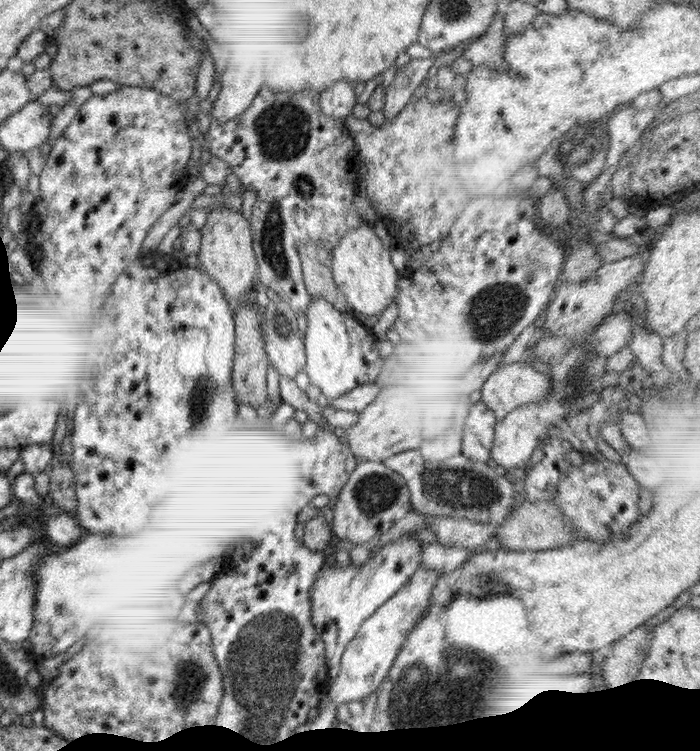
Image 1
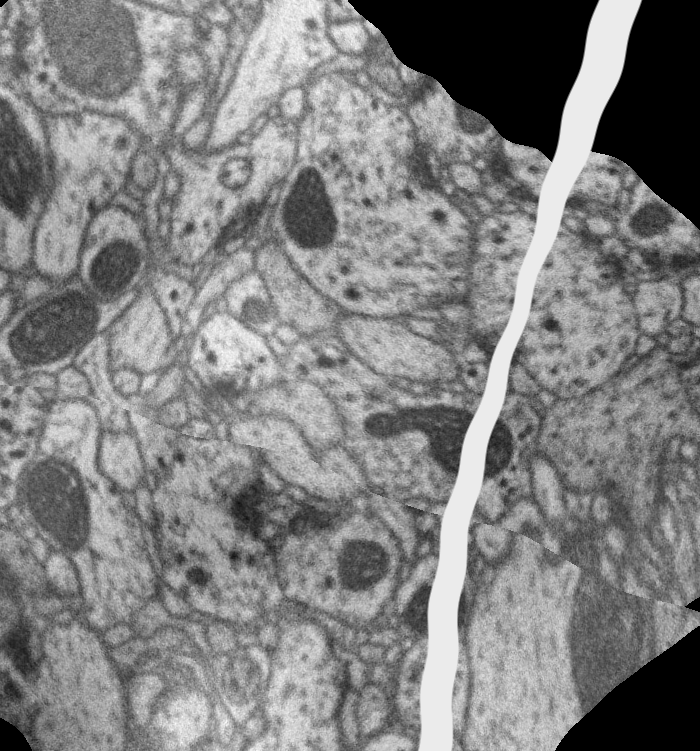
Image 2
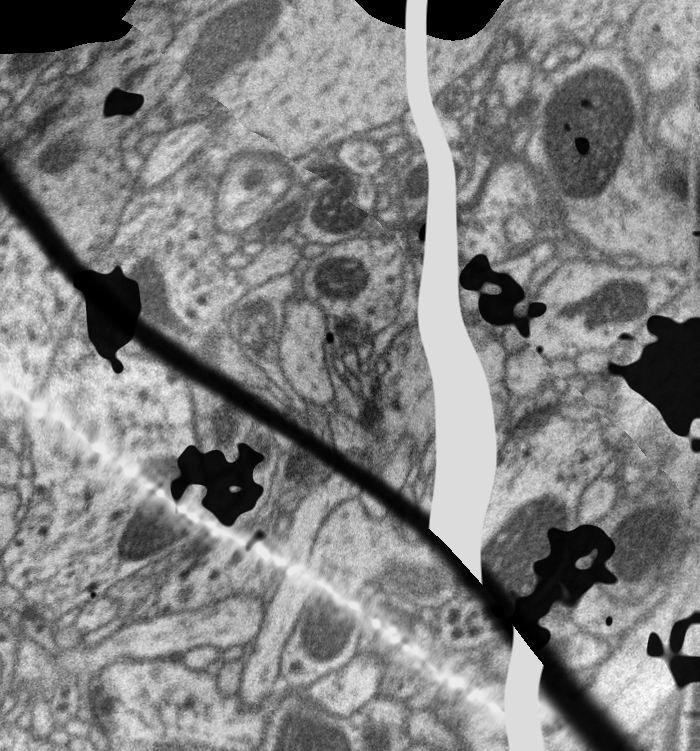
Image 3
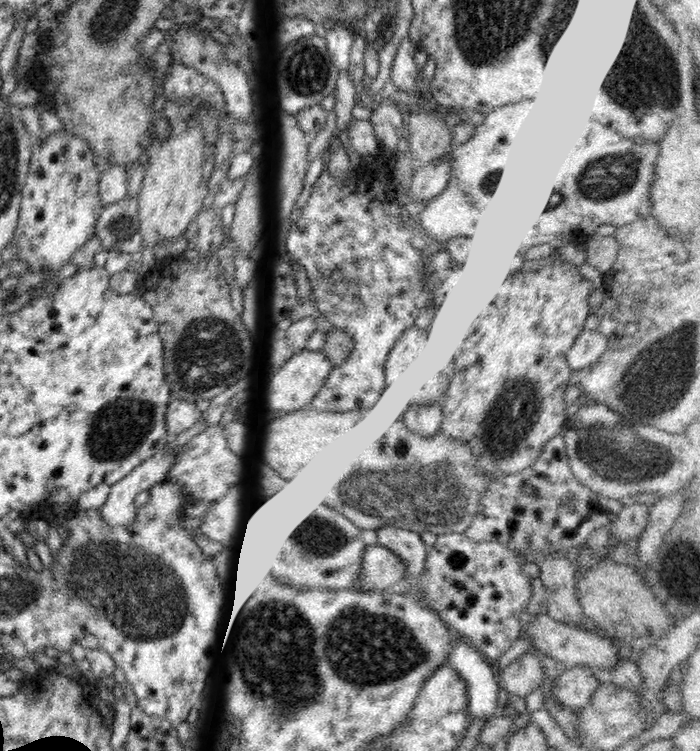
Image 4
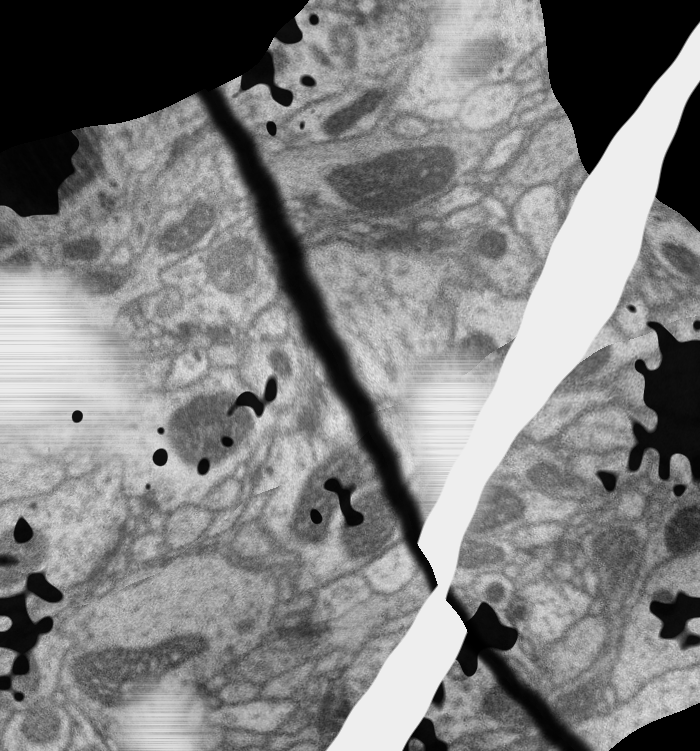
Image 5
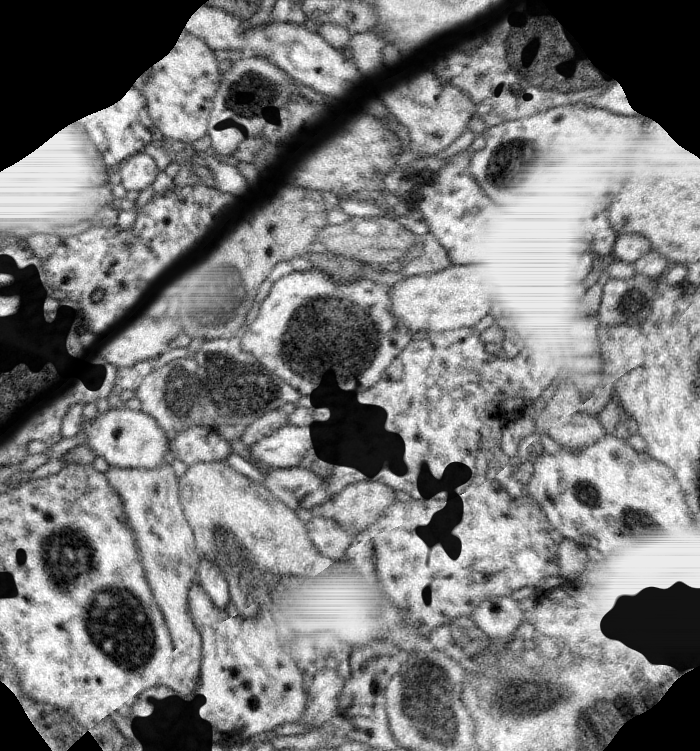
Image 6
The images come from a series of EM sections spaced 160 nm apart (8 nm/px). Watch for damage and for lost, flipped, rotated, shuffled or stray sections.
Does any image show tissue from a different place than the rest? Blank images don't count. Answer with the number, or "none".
5

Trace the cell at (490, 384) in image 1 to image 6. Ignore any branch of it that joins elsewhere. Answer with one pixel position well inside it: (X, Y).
(358, 506)

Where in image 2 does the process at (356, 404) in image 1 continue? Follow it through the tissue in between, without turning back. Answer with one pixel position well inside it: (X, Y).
(221, 276)

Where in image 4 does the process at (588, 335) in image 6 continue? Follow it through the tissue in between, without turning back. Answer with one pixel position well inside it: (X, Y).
(404, 74)

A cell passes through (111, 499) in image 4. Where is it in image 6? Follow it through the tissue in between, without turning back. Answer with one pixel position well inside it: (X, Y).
(128, 342)

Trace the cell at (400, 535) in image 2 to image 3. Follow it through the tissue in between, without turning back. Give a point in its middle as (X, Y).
(255, 326)

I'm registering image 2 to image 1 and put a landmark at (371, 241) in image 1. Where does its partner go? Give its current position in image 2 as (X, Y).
(318, 474)

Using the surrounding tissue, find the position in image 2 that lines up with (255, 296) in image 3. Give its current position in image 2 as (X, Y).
(372, 482)

